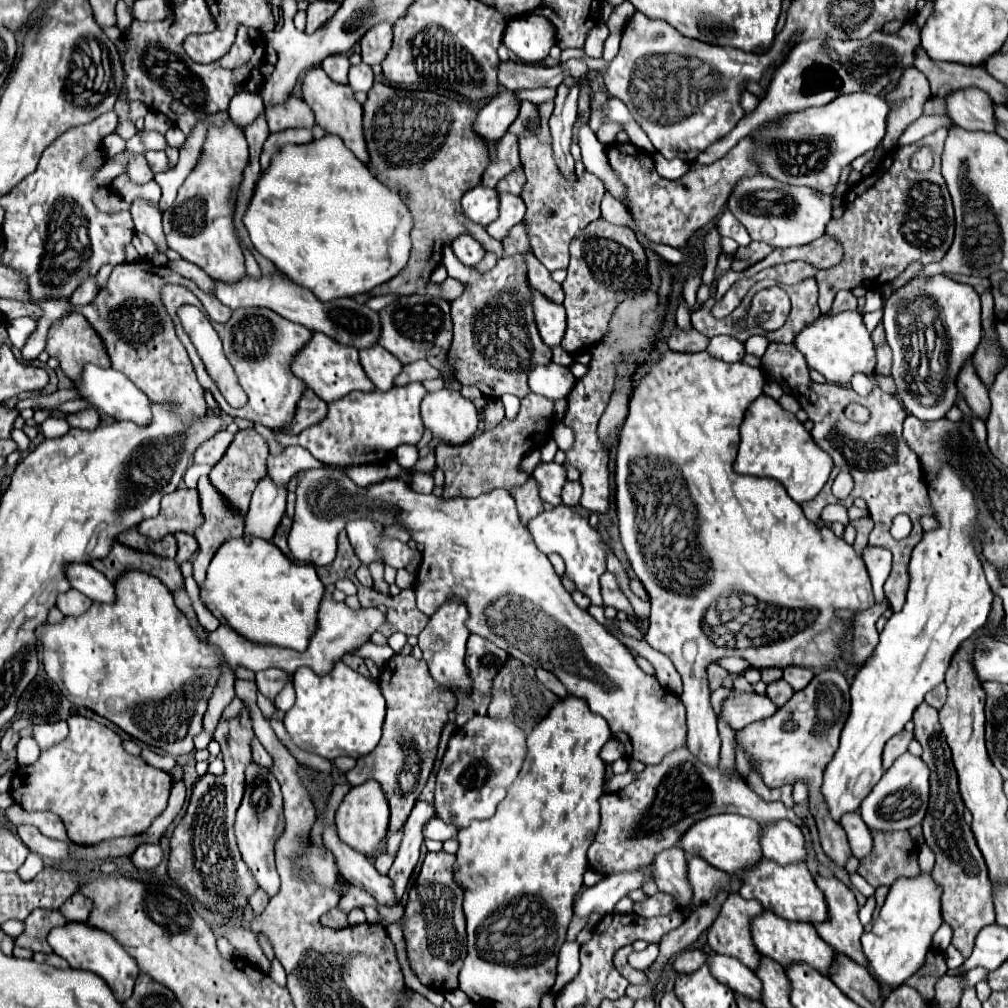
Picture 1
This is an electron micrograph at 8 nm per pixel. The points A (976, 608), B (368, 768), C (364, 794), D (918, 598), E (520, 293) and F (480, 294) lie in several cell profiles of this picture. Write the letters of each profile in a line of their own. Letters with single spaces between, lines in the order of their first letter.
A D
B
C
E F

